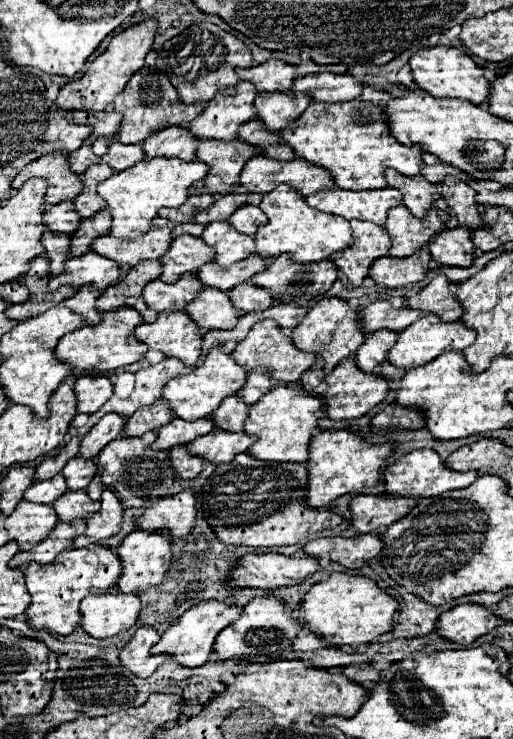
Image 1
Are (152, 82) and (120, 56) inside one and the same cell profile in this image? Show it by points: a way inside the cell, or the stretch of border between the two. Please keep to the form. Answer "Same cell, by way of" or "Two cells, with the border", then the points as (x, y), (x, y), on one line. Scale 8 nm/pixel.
Two cells, with the border (112, 107), (115, 97), (125, 89), (131, 77), (144, 67)

